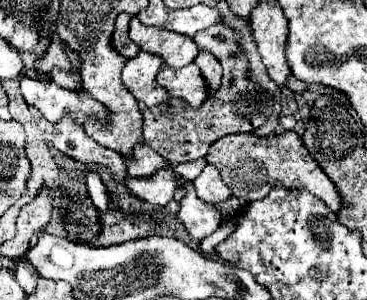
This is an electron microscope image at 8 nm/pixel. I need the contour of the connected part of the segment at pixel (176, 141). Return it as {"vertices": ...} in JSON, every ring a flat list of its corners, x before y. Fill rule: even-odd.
{"vertices":[[217,23,215,27,209,27,193,37,201,51,205,49,215,53,223,65,223,87,219,87,203,107,191,109,183,99,169,99,157,107,143,109,143,139,167,161,181,163,199,159,207,155,213,141,221,139,223,135,251,133,271,117,273,97,269,91,261,89,249,79,249,61,239,45,239,39,241,37,235,33,235,29,225,23]]}

